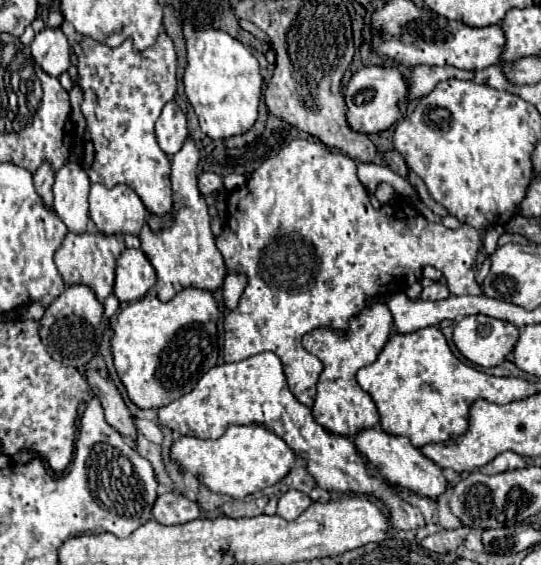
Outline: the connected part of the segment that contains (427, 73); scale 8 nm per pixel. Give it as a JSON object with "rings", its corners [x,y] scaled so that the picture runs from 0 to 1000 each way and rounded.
{"rings":[[[771,115],[763,122],[756,158],[752,158],[752,179],[767,179],[774,172],[786,172],[804,158],[811,143],[823,140],[874,140],[871,126],[852,126],[841,119],[789,119],[789,115]]]}

